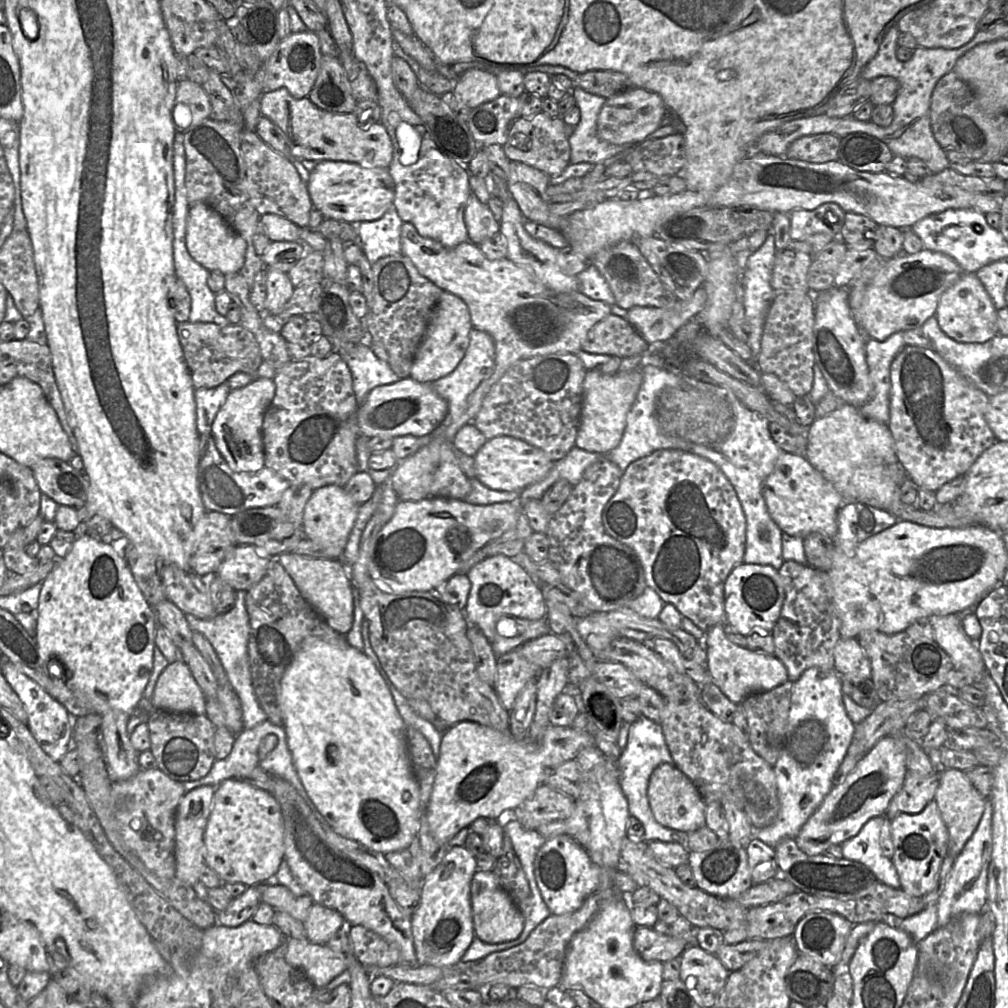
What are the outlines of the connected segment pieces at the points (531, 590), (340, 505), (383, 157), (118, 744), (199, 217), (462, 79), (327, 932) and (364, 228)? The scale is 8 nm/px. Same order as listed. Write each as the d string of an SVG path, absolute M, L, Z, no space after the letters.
M495 555L484 558L466 574L471 589L464 614L469 624L478 626L491 643L497 622L504 617L538 620L547 616L547 607L541 587L514 559Z
M326 485L313 491L303 513L303 531L305 537L326 549L328 558L342 556L348 537L356 522L359 511L357 504L343 487Z
M286 88L262 93L260 111L282 130L290 145L293 159L345 161L365 168L388 168L393 159L393 143L380 121L362 126L353 112L333 113L322 110L308 96L296 99Z
M90 535L78 537L72 545L69 553L62 559L59 559L55 568L43 580L42 588L38 602L38 620L36 639L39 646L39 653L42 657L42 664L45 666L50 658L60 658L69 671L69 678L66 682L75 695L82 700L88 700L93 706L96 714L102 718L101 739L102 751L107 763L107 769L112 781L126 780L136 775L141 767L138 762L139 752L134 749L130 741L130 735L127 732L128 720L136 709L136 705L143 697L143 692L149 681L153 669L153 651L155 647L156 616L153 607L145 600L139 589L129 565L123 555L119 555L110 543L106 543L99 538Z
M197 202L189 206L185 244L190 256L208 271L219 271L227 275L239 272L244 264L246 242L218 212L205 203Z
M468 69L459 76L454 82L453 92L471 109L501 94L496 76L490 71L479 69Z
M313 903L304 922L304 928L310 942L326 944L344 924L347 922L339 912Z
M392 205L381 218L356 225L358 242L371 265L380 258L402 254L402 224L402 219Z

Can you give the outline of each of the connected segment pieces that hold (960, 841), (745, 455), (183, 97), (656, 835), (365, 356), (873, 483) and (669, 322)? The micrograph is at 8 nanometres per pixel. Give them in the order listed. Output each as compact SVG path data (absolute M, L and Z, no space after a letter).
M944 768L939 773L939 786L934 799L949 832L948 855L957 858L979 824L986 798L973 786L964 771Z
M652 364L642 366L643 380L635 402L626 416L626 427L620 443L608 453L594 453L573 446L568 454L554 462L549 473L540 481L533 483L522 491L500 491L486 487L478 478L470 480L471 491L465 501L474 505L490 505L502 502L518 502L521 506L533 499L542 499L545 492L558 480L565 479L576 485L584 471L593 463L606 458L615 463L622 471L634 461L659 449L676 449L704 457L713 462L725 474L733 485L741 504L746 520L746 544L743 563L769 565L780 569L782 556L782 530L771 518L763 494L763 483L772 473L776 460L782 451L774 442L769 431L770 421L760 414L748 409L728 389L695 380L669 367L658 367Z
M187 78L178 82L175 106L178 104L186 105L189 108L191 112L191 124L188 128L181 128L177 127L174 123L176 132L185 134L191 128L210 118L211 104L203 86Z
M641 716L630 724L627 744L623 750L621 750L619 745L617 746L617 742L608 740L607 737L601 735L589 717L585 729L594 737L595 746L598 747L605 756L617 761L619 783L627 800L629 814L637 818L644 827L642 840L645 842L655 840L676 842L682 844L686 848L687 832L667 828L658 823L648 801L648 783L653 770L662 763L674 764L661 725Z
M344 343L340 348L334 348L334 351L351 371L358 406L364 403L369 392L375 387L400 380L388 361L378 359L367 344Z
M843 404L826 416L816 418L807 430L807 447L804 456L833 484L844 502L863 503L888 511L898 520L928 527L974 525L941 518L934 512L923 511L916 505L906 504L901 500L900 490L907 475L898 460L892 434L887 424L863 416L859 407Z
M701 286L691 298L677 300L670 308L634 306L627 311L625 319L649 345L665 343L703 311L706 301L707 291Z

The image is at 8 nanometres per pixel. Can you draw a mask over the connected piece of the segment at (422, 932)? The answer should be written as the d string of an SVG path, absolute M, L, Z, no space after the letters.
M464 846L449 848L442 861L423 879L420 903L411 915L411 929L419 966L446 967L461 960L475 935L471 881L478 870L475 857Z

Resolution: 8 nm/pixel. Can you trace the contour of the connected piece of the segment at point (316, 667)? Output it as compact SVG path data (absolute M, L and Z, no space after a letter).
M317 637L306 638L285 670L280 683L280 700L285 717L284 728L298 777L315 808L338 834L383 854L407 848L418 835L421 820L420 788L414 777L406 748L404 724L396 709L385 680L372 660L351 646L346 640L325 641Z

